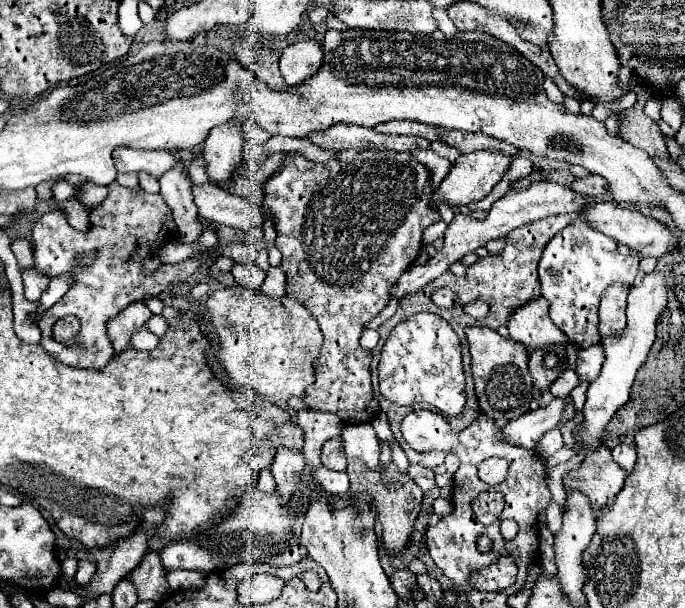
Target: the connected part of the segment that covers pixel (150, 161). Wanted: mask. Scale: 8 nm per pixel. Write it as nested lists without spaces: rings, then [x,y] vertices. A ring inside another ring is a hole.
[[[116,149],[114,165],[118,173],[140,173],[146,171],[160,179],[168,169],[178,165],[178,159],[168,151],[144,151],[144,149]]]

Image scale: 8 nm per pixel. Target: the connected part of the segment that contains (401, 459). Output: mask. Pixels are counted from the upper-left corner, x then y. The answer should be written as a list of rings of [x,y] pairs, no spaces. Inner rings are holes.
[[[396,441],[396,447],[392,449],[392,461],[398,465],[398,469],[400,471],[406,471],[408,469],[408,457],[406,457],[406,453],[404,453],[404,449],[398,445],[398,441]]]

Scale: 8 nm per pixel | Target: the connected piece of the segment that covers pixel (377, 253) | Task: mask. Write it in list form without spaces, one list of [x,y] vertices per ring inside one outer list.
[[[348,149],[348,151],[340,151],[336,157],[332,157],[326,163],[316,163],[306,159],[302,153],[298,151],[290,151],[286,153],[286,159],[282,163],[282,167],[268,177],[268,181],[264,183],[264,201],[262,201],[262,209],[264,209],[264,217],[270,217],[274,221],[276,227],[276,247],[282,253],[282,265],[280,269],[286,273],[286,295],[294,297],[296,301],[302,301],[302,305],[310,311],[310,315],[318,321],[320,331],[324,335],[324,343],[320,347],[318,359],[314,361],[314,385],[306,389],[306,405],[312,411],[330,411],[336,413],[346,425],[348,423],[364,423],[364,421],[372,421],[378,413],[380,413],[380,405],[376,395],[372,393],[372,383],[370,383],[370,361],[372,361],[372,353],[364,351],[360,347],[360,335],[364,325],[376,317],[390,301],[390,287],[398,281],[398,277],[416,261],[416,257],[422,251],[422,233],[428,225],[440,221],[440,213],[436,209],[432,209],[432,189],[430,189],[430,171],[428,167],[420,165],[412,153],[392,153],[388,149],[382,151],[358,151],[358,149]]]

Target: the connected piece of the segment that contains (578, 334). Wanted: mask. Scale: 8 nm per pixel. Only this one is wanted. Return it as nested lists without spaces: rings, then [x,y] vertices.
[[[576,219],[546,245],[538,273],[542,297],[550,303],[550,319],[554,325],[558,325],[580,347],[592,347],[602,339],[598,331],[598,303],[602,291],[610,283],[632,285],[638,273],[638,257],[628,259],[620,255],[612,237],[592,231],[588,221]]]

